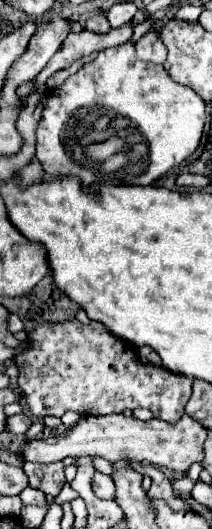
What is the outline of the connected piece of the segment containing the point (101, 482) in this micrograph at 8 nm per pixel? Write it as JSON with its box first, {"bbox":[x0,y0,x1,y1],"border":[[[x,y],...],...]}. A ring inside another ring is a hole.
{"bbox":[92,471,114,499],"border":[[[100,471],[92,475],[92,489],[100,499],[114,499],[114,481]]]}

